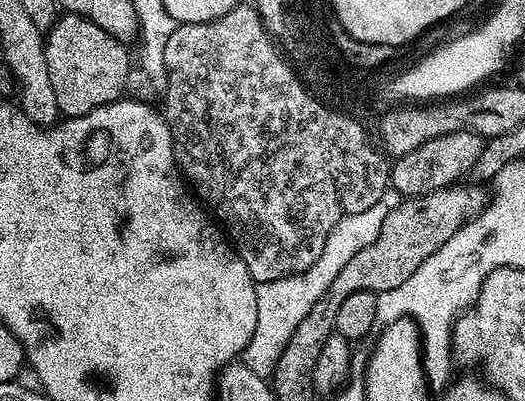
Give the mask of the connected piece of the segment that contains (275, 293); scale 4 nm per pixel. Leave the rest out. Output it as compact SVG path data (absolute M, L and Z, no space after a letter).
M388 188L373 204L373 208L365 208L363 212L345 216L329 232L329 240L325 240L325 248L321 248L321 256L305 272L300 274L290 274L281 280L272 282L261 282L255 287L257 292L257 328L249 340L249 344L243 349L241 360L248 366L250 371L257 372L257 376L270 379L275 372L277 360L281 360L281 352L285 352L285 344L289 344L289 336L293 336L293 331L297 329L297 324L301 324L301 319L309 313L309 308L321 300L325 288L333 284L333 279L337 277L337 272L361 252L361 248L369 248L373 240L377 240L377 235L381 232L381 224L385 224L385 216L393 212L400 204L401 196L398 192Z

